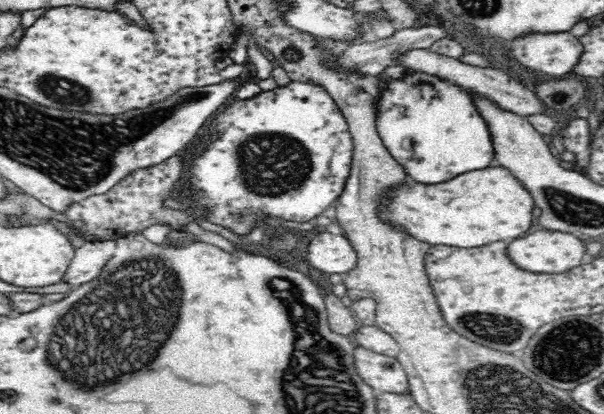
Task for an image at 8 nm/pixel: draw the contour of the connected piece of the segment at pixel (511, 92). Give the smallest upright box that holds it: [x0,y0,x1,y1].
[397,49,548,116]

